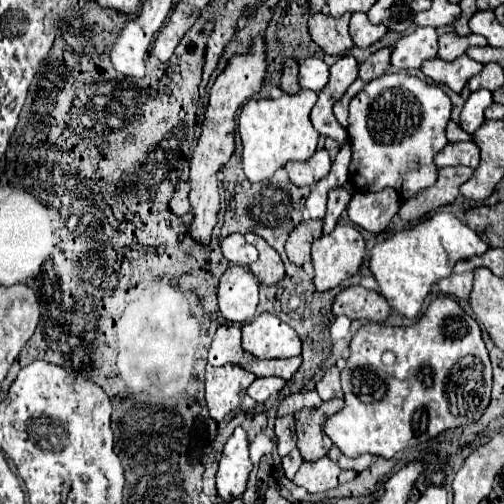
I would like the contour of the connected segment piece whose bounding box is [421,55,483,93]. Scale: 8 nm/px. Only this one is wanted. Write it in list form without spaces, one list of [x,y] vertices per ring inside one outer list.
[[[463,55],[451,63],[445,63],[443,59],[435,57],[435,59],[427,59],[421,67],[421,71],[431,77],[437,83],[445,83],[447,87],[451,87],[455,93],[461,93],[461,89],[467,85],[467,81],[473,75],[479,75],[483,69],[481,63],[473,61],[471,57]]]

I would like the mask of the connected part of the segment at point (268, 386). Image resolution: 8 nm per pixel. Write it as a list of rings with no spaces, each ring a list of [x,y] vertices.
[[[263,377],[263,379],[255,379],[251,383],[251,387],[247,389],[247,395],[253,397],[257,403],[267,401],[273,393],[279,393],[283,387],[287,385],[285,379],[279,377]]]

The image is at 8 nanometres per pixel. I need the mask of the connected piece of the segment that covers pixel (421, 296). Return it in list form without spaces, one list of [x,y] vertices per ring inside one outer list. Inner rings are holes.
[[[439,211],[427,221],[397,231],[389,239],[377,243],[371,251],[369,267],[387,303],[405,317],[417,317],[421,313],[425,297],[431,293],[431,287],[437,281],[449,277],[457,261],[483,255],[487,249],[489,245],[481,241],[479,235],[467,223],[463,223],[451,213]]]

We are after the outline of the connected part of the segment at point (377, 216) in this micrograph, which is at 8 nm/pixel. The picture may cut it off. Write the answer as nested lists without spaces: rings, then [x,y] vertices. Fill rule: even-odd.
[[[383,189],[377,193],[355,193],[349,203],[349,219],[359,227],[379,235],[387,229],[393,215],[399,211],[401,197],[393,189]]]

